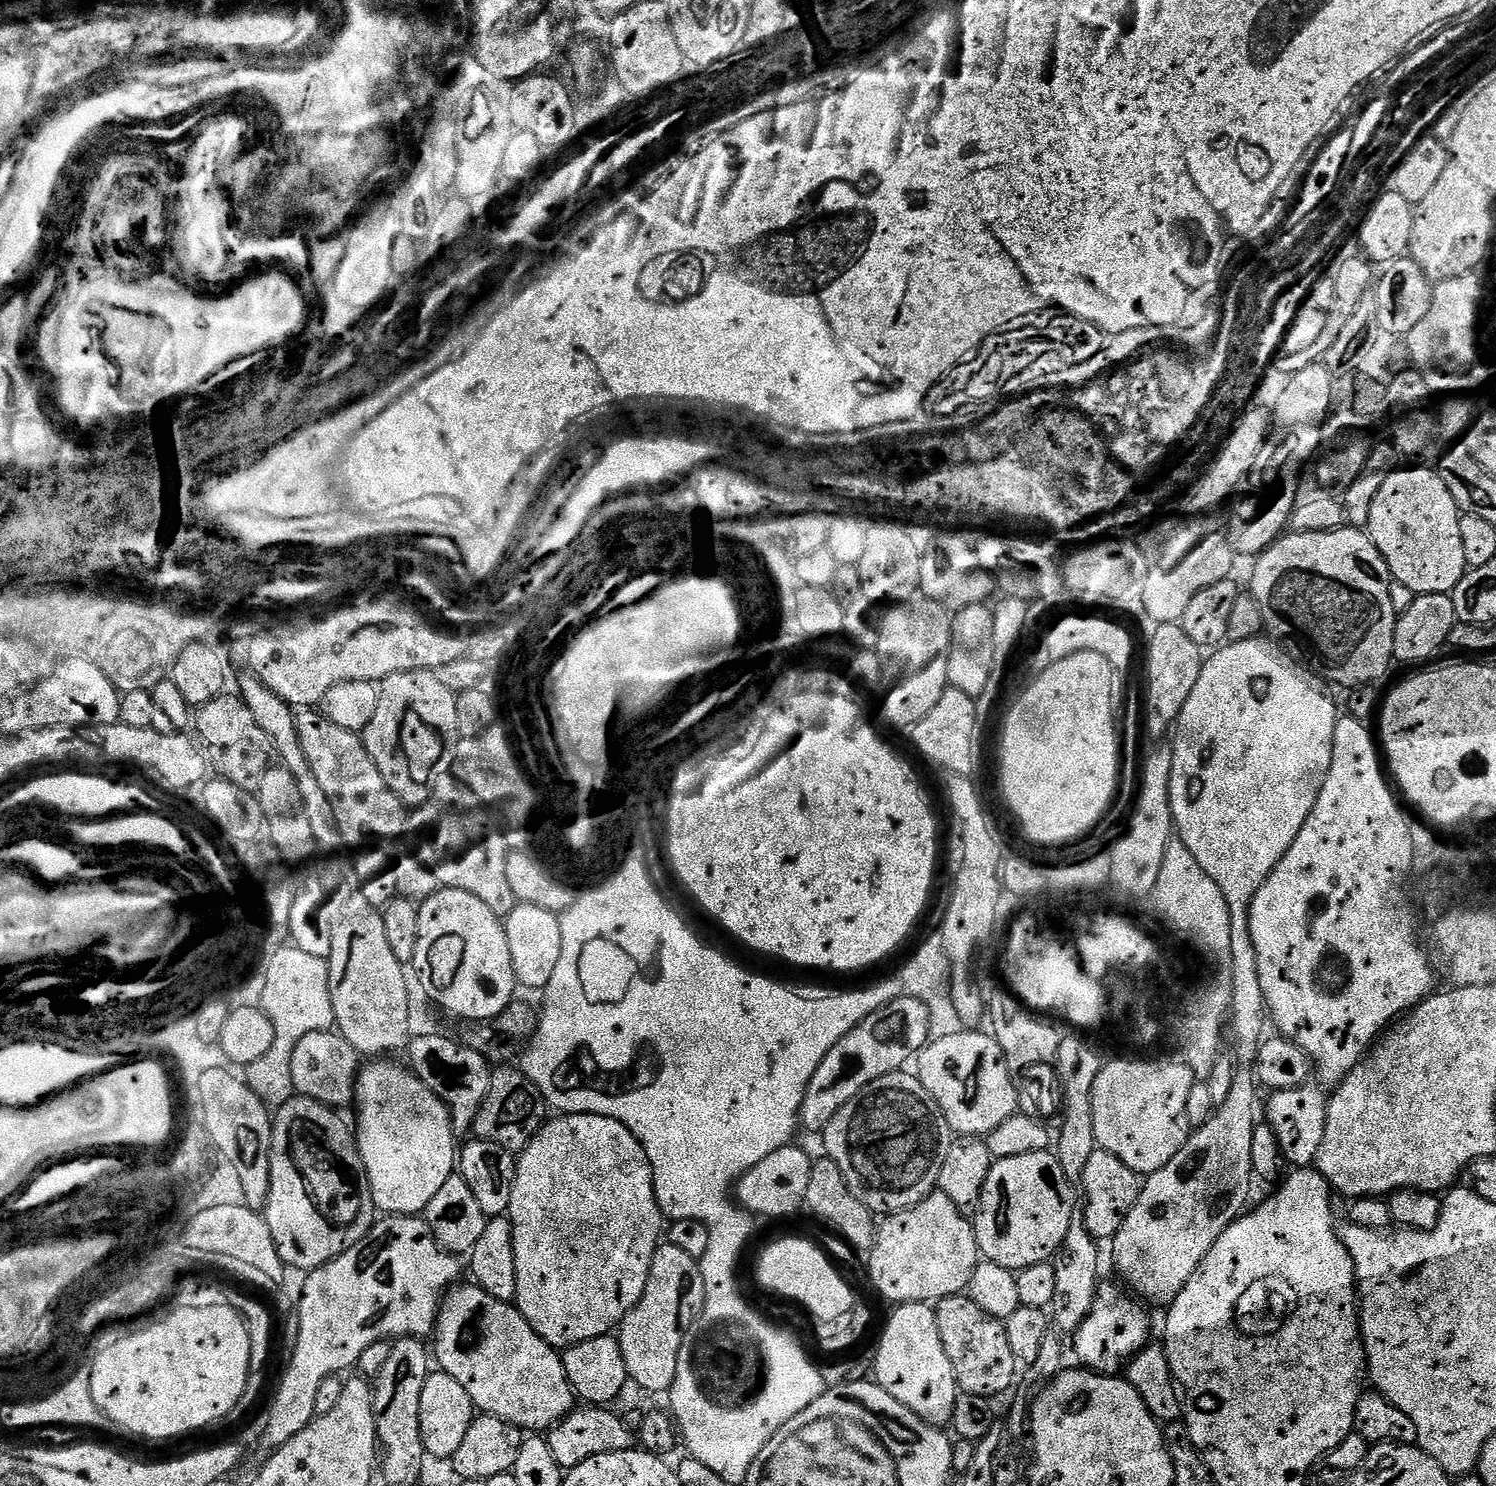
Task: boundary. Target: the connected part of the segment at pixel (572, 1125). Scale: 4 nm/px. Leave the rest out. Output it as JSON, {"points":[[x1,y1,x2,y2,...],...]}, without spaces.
{"points":[[588,1112,575,1114,560,1114,549,1119,540,1129,526,1150,519,1153,516,1162,516,1177,514,1190,510,1194,510,1206,507,1217,512,1221,512,1237,514,1238,514,1266,518,1266,518,1290,516,1291,515,1307,530,1322,530,1326,547,1344,557,1350,573,1348,578,1342,586,1342,590,1338,607,1336,613,1330,619,1329,621,1322,634,1310,634,1306,642,1298,642,1290,646,1290,646,1278,650,1274,650,1262,654,1262,654,1254,662,1243,662,1233,666,1228,666,1217,661,1212,654,1194,654,1178,650,1158,646,1158,646,1150,614,1118,592,1116]]}

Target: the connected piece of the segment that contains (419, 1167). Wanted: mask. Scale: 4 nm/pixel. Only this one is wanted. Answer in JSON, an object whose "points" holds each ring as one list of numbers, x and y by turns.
{"points":[[368,1062,361,1067,356,1078,356,1094,354,1097,354,1109,356,1108,356,1124,354,1120,354,1135,356,1137,356,1149,360,1152,362,1158,362,1166,364,1173,368,1179,368,1185,372,1191,372,1200,376,1203,377,1209,381,1213,391,1214,393,1216,415,1216,423,1213,428,1207,430,1198,434,1198,434,1194,438,1194,438,1190,446,1182,446,1178,450,1178,458,1168,458,1139,457,1133,452,1129,452,1113,449,1112,441,1100,434,1094,434,1090,430,1090,421,1080,419,1080,415,1072,407,1067,399,1068,396,1064,384,1064,388,1062]]}

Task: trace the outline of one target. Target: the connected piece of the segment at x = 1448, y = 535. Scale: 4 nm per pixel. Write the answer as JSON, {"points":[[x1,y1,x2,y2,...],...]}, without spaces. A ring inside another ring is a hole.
{"points":[[1408,466,1412,468,1404,468,1393,470,1384,477,1382,482,1382,490,1378,490,1378,498,1374,498,1374,506,1370,506,1370,518,1366,525,1366,531,1372,537,1372,541,1378,546,1378,550,1382,554,1382,558,1388,563,1388,570,1392,574,1392,579,1397,585,1400,584,1404,588,1409,588,1412,594,1419,594,1421,596,1443,596,1451,594,1458,586,1458,582,1463,578,1465,572,1468,571,1469,566,1466,562,1466,553,1462,550,1462,530,1460,529,1460,518,1462,509,1456,505,1454,498,1450,494,1450,490,1446,490,1446,482,1442,482,1439,471,1428,468,1420,468,1424,466]]}

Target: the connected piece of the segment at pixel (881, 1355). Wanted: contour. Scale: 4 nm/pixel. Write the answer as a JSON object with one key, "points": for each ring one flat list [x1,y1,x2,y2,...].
{"points":[[931,1303,901,1304,893,1307,892,1316,888,1324,883,1325,884,1333,880,1336,880,1345,874,1351,874,1380,875,1383,890,1394,890,1398,898,1398,902,1406,909,1408,918,1418,935,1428,943,1429,951,1425,954,1414,954,1402,958,1395,956,1371,950,1362,950,1354,946,1354,946,1346,942,1346,942,1338,938,1334,936,1310]]}

